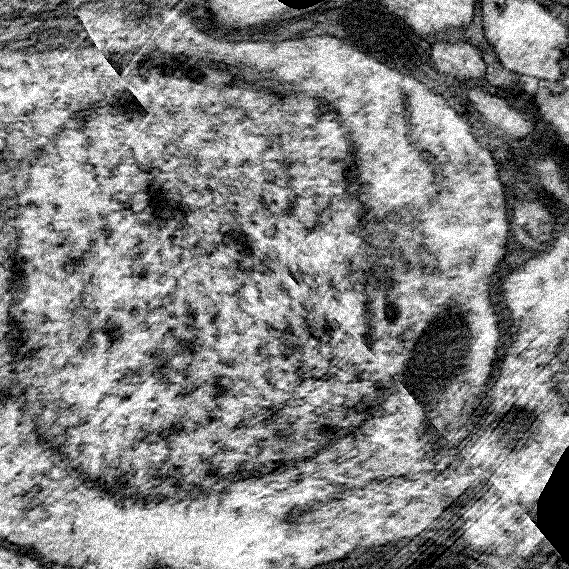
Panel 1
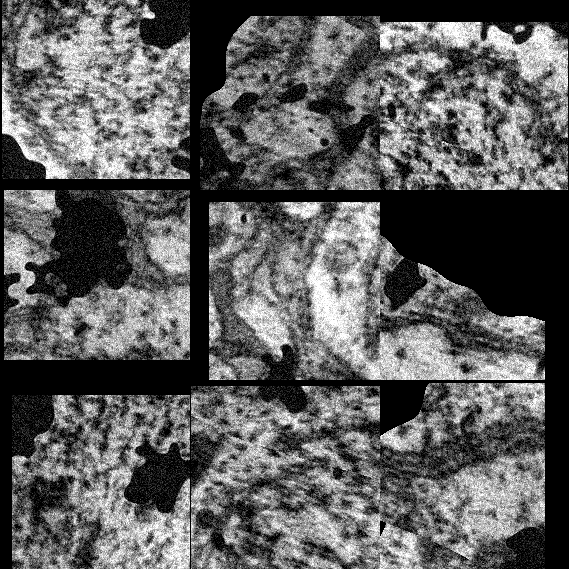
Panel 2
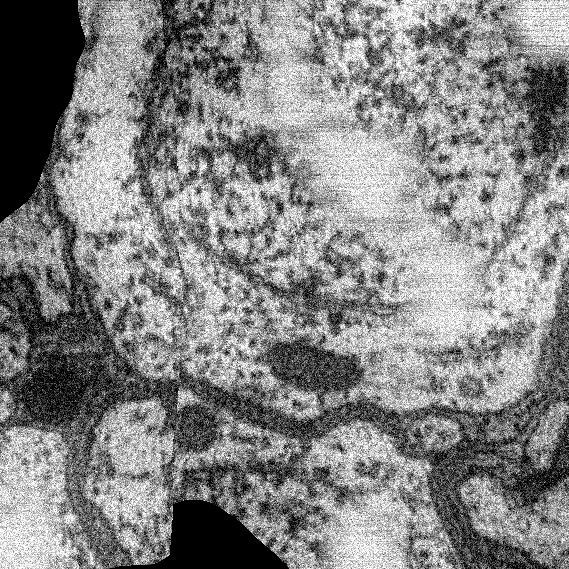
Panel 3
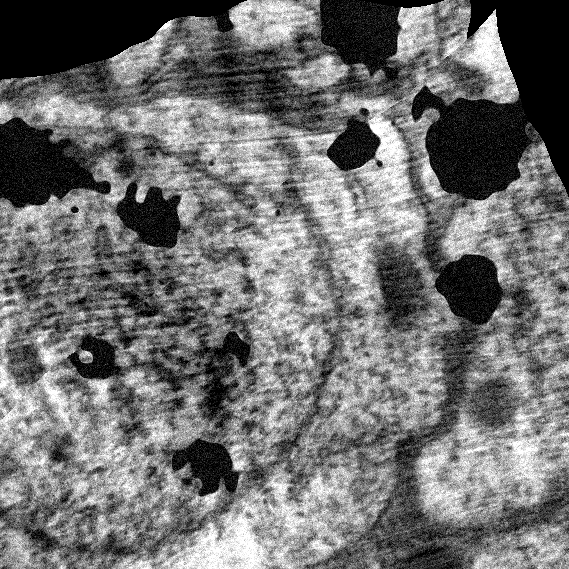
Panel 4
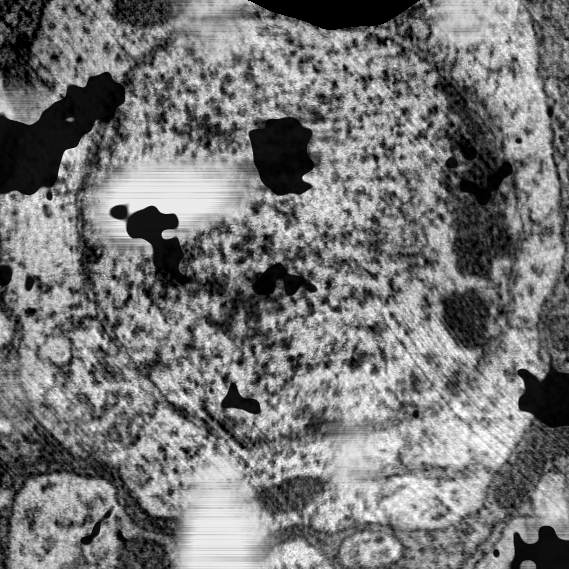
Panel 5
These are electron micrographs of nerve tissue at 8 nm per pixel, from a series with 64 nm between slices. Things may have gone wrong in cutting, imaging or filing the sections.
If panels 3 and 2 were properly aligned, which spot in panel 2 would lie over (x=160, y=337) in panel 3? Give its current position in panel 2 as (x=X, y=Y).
(x=92, y=331)

